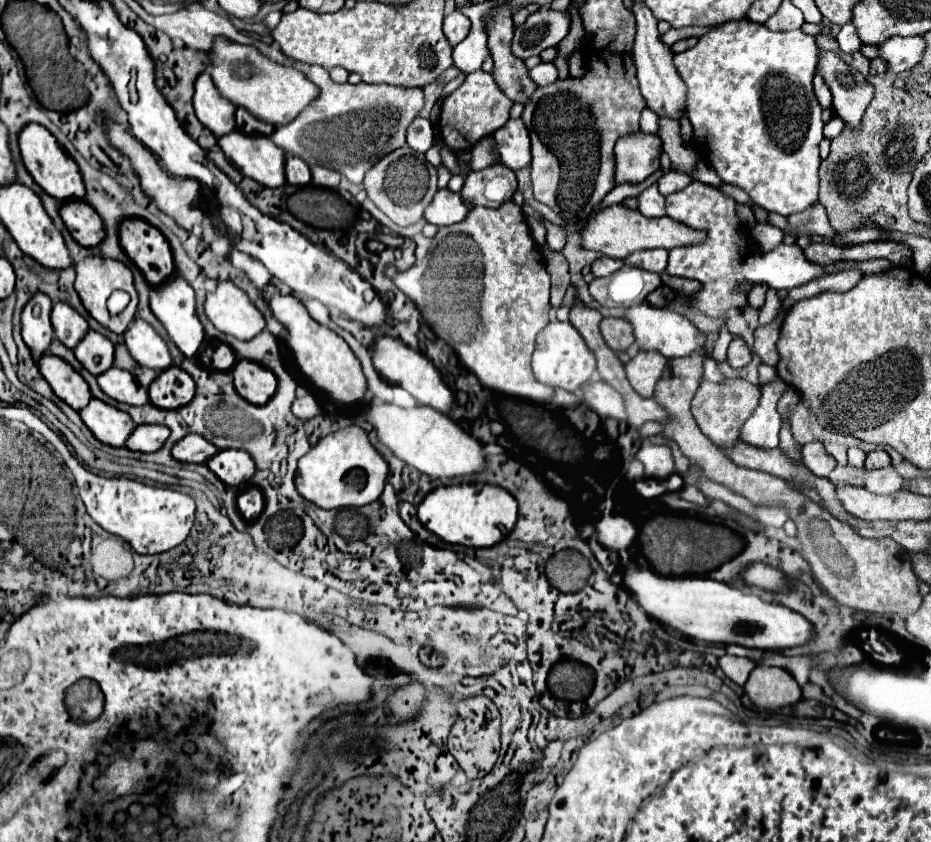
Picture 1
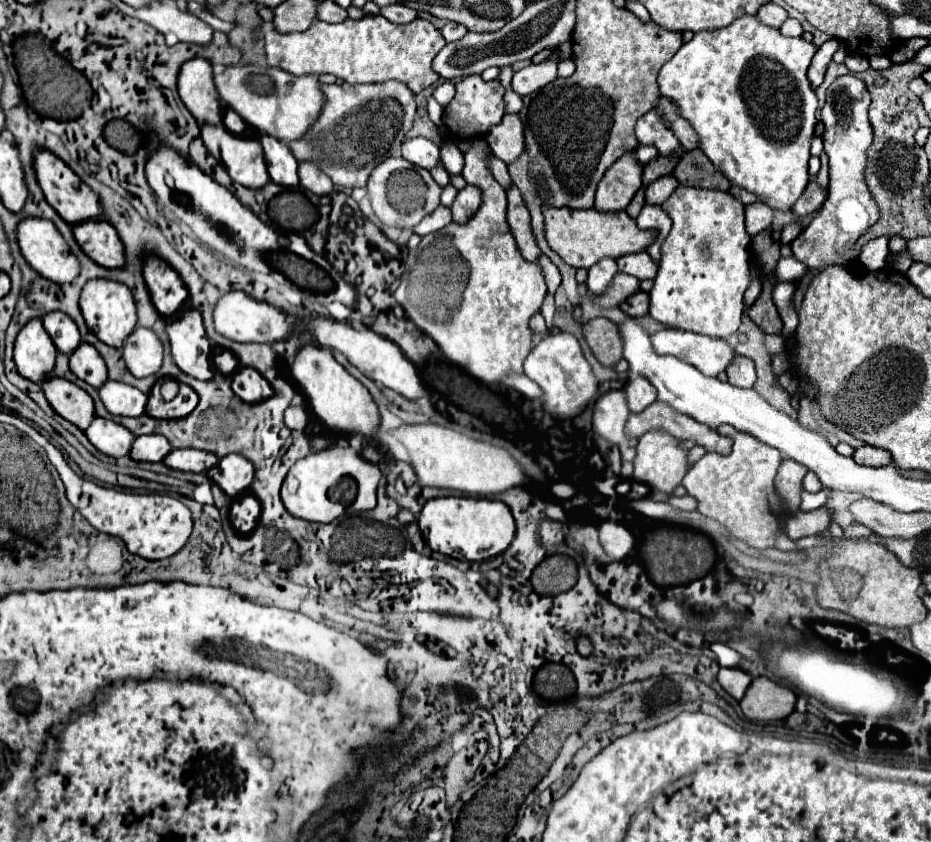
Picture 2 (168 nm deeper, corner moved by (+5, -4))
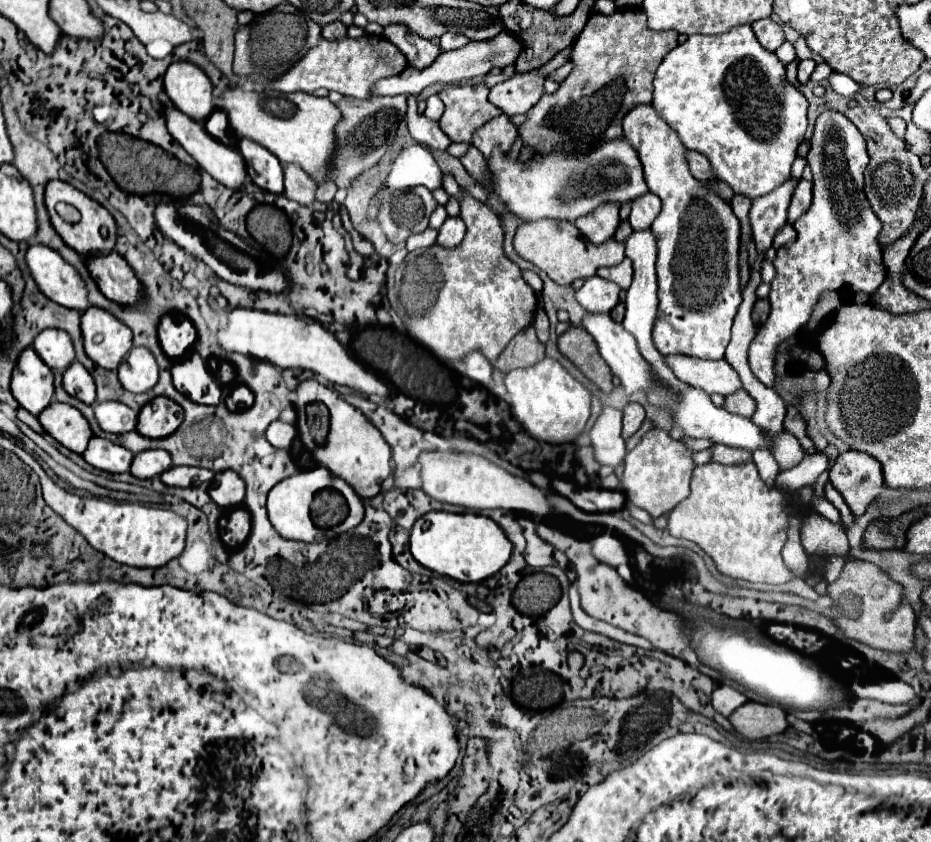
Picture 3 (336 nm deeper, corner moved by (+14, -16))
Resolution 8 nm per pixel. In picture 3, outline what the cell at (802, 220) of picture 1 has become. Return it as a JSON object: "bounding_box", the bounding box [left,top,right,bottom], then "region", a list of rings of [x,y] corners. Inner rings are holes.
{"bounding_box":[788,180,812,224],"region":[[[800,180],[794,196],[792,196],[792,202],[790,202],[790,208],[788,208],[788,222],[794,224],[798,220],[798,216],[802,216],[804,212],[808,212],[812,204],[812,182],[808,180]]]}

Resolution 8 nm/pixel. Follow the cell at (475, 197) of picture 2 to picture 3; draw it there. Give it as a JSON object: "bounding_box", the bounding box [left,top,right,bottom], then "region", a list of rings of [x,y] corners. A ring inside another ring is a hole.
{"bounding_box":[438,216,466,248],"region":[[[448,216],[446,220],[444,220],[444,224],[440,226],[440,230],[438,230],[438,244],[440,246],[446,246],[446,248],[454,248],[456,244],[460,244],[462,242],[462,238],[464,238],[464,234],[466,234],[466,226],[464,226],[464,220],[460,218],[460,216]]]}

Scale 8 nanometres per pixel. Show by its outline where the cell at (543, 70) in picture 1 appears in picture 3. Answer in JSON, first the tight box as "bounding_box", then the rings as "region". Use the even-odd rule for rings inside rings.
{"bounding_box":[488,72,546,114],"region":[[[536,72],[516,74],[490,88],[488,98],[504,114],[526,114],[544,94],[544,78],[546,76]]]}

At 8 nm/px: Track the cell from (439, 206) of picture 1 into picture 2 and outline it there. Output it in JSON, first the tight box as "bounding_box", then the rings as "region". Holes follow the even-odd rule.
{"bounding_box":[413,206,451,236],"region":[[[439,206],[433,214],[425,216],[425,218],[413,228],[413,232],[419,234],[419,236],[425,236],[425,234],[431,234],[431,232],[437,232],[437,230],[445,228],[449,222],[451,222],[451,210],[445,208],[445,206]]]}

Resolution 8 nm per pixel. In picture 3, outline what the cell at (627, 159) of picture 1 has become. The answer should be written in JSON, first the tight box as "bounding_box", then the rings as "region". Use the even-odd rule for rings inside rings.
{"bounding_box":[576,202,620,244],"region":[[[606,202],[600,204],[594,212],[582,216],[576,220],[576,228],[580,228],[580,232],[584,232],[584,236],[596,244],[602,244],[604,240],[612,238],[618,224],[620,224],[620,206]]]}

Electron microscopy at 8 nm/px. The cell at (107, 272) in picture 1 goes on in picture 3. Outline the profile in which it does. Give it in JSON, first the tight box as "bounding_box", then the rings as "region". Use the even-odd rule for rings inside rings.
{"bounding_box":[80,306,132,370],"region":[[[90,306],[88,312],[82,312],[80,328],[82,328],[82,338],[84,338],[86,354],[90,356],[90,360],[94,364],[98,364],[98,366],[102,366],[106,370],[116,370],[118,364],[122,362],[122,358],[132,348],[132,330],[122,320],[118,320],[116,316],[112,316],[104,308]]]}

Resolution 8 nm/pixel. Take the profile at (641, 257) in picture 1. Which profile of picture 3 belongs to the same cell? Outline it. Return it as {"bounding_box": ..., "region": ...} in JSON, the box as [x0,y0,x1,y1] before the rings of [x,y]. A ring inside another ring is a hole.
{"bounding_box":[596,258,632,290],"region":[[[624,258],[618,266],[612,266],[612,268],[600,268],[596,274],[602,276],[604,280],[616,282],[622,290],[628,290],[630,284],[632,284],[632,262],[630,262],[628,258]]]}

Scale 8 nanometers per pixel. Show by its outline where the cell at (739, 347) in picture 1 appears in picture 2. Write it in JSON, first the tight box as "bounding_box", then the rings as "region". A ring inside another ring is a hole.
{"bounding_box":[727,356,755,388],"region":[[[737,356],[735,362],[727,368],[727,376],[729,376],[729,384],[733,384],[737,388],[753,388],[753,384],[755,384],[755,366],[749,358]]]}

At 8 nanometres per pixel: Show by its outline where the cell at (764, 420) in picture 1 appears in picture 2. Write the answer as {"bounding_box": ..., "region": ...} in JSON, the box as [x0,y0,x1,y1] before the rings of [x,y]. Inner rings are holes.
{"bounding_box":[683,426,783,552],"region":[[[721,426],[717,432],[733,438],[733,452],[729,456],[707,452],[699,458],[683,478],[687,494],[697,500],[699,514],[723,524],[737,540],[743,540],[759,552],[775,548],[775,514],[783,512],[783,502],[774,486],[781,454],[735,428]]]}

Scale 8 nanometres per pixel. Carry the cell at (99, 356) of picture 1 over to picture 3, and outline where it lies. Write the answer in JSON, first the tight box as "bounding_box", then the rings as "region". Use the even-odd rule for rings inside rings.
{"bounding_box":[64,360,96,404],"region":[[[74,360],[72,366],[64,372],[64,390],[84,404],[96,402],[96,384],[90,372],[78,360]]]}

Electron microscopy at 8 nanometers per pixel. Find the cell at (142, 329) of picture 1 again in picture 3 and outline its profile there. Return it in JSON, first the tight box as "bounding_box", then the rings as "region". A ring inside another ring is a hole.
{"bounding_box":[118,346,158,392],"region":[[[134,346],[118,368],[120,384],[130,392],[148,392],[158,380],[158,364],[144,346]]]}

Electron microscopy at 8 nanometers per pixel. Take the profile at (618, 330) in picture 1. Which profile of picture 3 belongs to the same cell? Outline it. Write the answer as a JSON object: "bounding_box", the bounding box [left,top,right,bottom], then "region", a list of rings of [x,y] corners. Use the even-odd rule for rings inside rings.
{"bounding_box":[558,326,612,392],"region":[[[572,326],[570,330],[566,330],[558,338],[558,348],[602,392],[612,390],[612,372],[610,372],[608,364],[602,360],[600,352],[596,348],[596,342],[592,340],[592,336],[588,336],[588,332],[584,332],[584,328]]]}

